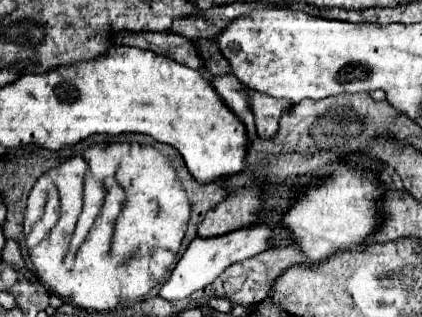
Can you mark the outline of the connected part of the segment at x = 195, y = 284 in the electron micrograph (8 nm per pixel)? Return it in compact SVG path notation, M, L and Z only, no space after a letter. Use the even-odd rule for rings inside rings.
M253 226L253 228L235 230L235 232L229 232L229 234L223 234L223 236L215 236L215 238L195 238L189 244L189 248L185 250L185 254L181 256L181 260L177 262L177 266L173 268L167 282L159 288L159 296L165 298L165 300L189 298L193 292L211 284L233 262L241 262L245 258L251 258L251 256L271 248L271 236L273 236L271 228Z

